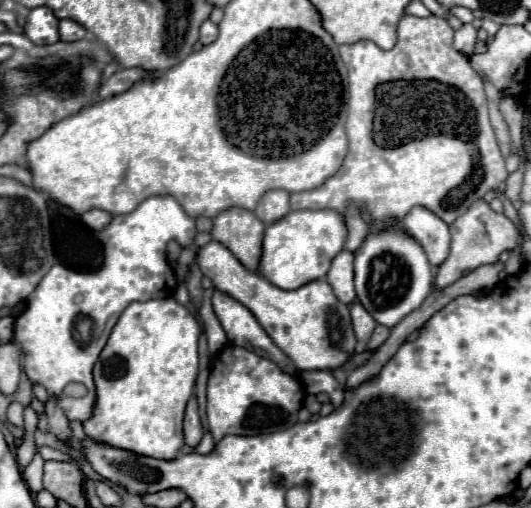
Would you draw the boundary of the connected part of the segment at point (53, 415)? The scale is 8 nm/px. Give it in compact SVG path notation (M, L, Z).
M49 397L47 403L45 403L45 413L47 413L47 419L49 419L49 431L53 435L57 435L61 441L67 441L67 437L71 435L71 429L69 429L69 421L67 417L63 415L61 407L57 405L57 399L55 397Z

